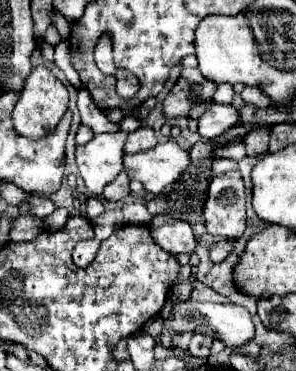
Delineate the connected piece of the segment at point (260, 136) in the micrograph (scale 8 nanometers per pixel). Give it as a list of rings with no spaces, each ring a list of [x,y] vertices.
[[[255,128],[253,132],[249,132],[249,136],[245,138],[247,156],[251,156],[251,158],[259,158],[259,156],[267,154],[269,132],[271,132],[269,128]]]

